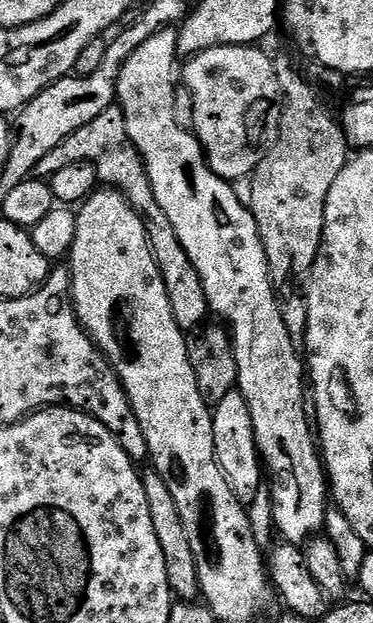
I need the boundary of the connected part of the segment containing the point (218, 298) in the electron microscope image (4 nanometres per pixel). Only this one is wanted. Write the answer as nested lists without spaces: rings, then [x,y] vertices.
[[[177,28],[161,29],[156,35],[152,35],[152,39],[148,39],[148,43],[140,43],[140,47],[136,47],[136,51],[132,51],[132,55],[124,63],[124,67],[120,71],[116,105],[117,108],[122,110],[124,123],[128,127],[128,135],[132,139],[132,143],[138,148],[138,154],[142,156],[143,161],[146,163],[146,174],[152,183],[152,191],[156,195],[156,203],[160,203],[164,215],[168,215],[168,223],[172,223],[172,227],[176,231],[176,235],[180,239],[184,251],[188,251],[188,259],[192,259],[192,267],[196,267],[196,271],[200,275],[200,283],[204,283],[204,295],[210,304],[210,313],[213,316],[218,316],[219,318],[215,318],[228,326],[230,342],[236,355],[236,371],[238,372],[236,389],[237,392],[244,395],[244,403],[248,403],[248,411],[252,411],[252,427],[256,435],[256,443],[258,444],[258,455],[264,466],[265,476],[268,478],[268,488],[270,490],[270,498],[272,499],[274,528],[277,536],[283,542],[301,546],[303,543],[309,541],[311,537],[323,532],[328,508],[328,478],[324,468],[324,462],[320,456],[319,446],[316,444],[315,434],[312,432],[311,416],[309,419],[306,415],[306,409],[308,413],[308,385],[304,380],[304,361],[300,356],[300,351],[292,347],[292,337],[288,335],[288,327],[284,327],[284,319],[280,315],[278,297],[274,293],[274,282],[270,280],[268,259],[264,251],[264,243],[260,239],[260,231],[256,227],[256,219],[251,215],[249,208],[244,203],[240,203],[240,199],[236,199],[236,191],[234,190],[233,184],[224,180],[223,177],[217,177],[210,170],[210,165],[206,162],[206,153],[203,151],[200,142],[198,142],[198,138],[194,136],[190,129],[180,127],[180,123],[176,119],[176,111],[174,110],[174,94],[176,92],[174,77],[176,81],[176,69],[174,73],[174,64],[179,64],[179,61]]]

